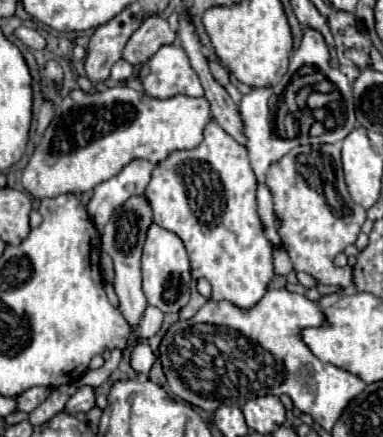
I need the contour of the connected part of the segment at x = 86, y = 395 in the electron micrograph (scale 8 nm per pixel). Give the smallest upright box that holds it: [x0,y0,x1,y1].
[66,387,94,415]

